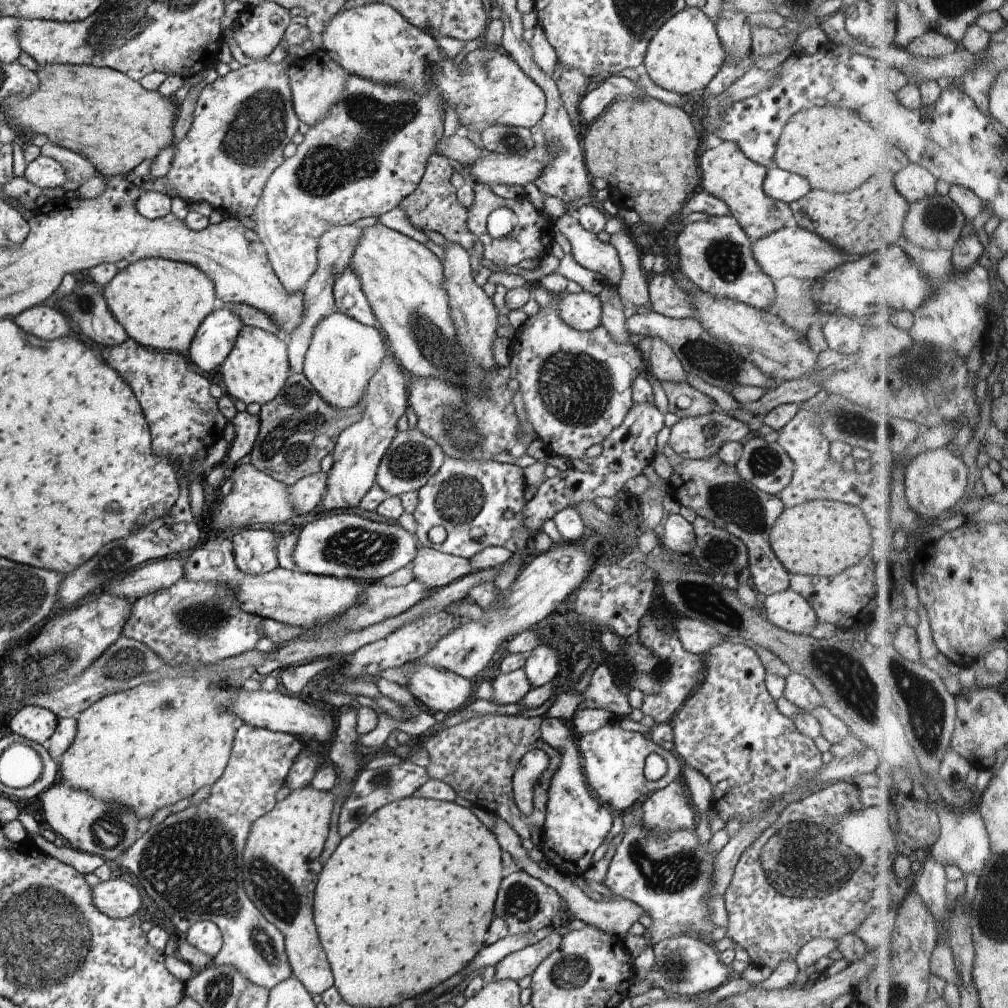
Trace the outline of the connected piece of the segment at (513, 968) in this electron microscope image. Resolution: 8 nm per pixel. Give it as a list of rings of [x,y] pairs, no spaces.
[[[554,930],[540,942],[508,954],[495,966],[494,980],[510,979],[518,982],[524,976],[532,976],[539,964],[558,948],[562,935],[563,931]]]

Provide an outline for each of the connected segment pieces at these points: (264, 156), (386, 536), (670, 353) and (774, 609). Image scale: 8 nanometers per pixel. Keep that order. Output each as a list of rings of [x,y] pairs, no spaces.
[[[266,58],[250,62],[225,75],[218,75],[214,82],[207,84],[195,104],[193,122],[186,137],[176,142],[171,170],[164,177],[138,180],[141,194],[144,191],[168,194],[168,190],[174,190],[176,197],[190,205],[194,202],[208,202],[212,208],[238,220],[244,216],[251,217],[270,175],[285,161],[282,152],[292,142],[301,122],[293,107],[289,66],[286,61],[272,63]]]
[[[328,514],[302,527],[293,550],[298,571],[358,582],[380,582],[414,558],[418,541],[398,524],[377,522],[358,514]]]
[[[651,337],[650,366],[652,374],[662,382],[686,382],[682,363],[677,359],[674,349],[660,337]]]
[[[790,588],[768,595],[764,604],[766,619],[785,631],[809,635],[818,624],[812,605]]]

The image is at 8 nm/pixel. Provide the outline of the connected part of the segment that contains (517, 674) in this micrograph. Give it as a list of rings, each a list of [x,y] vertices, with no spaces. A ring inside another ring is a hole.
[[[524,669],[500,673],[492,682],[493,702],[498,704],[516,704],[533,686]]]

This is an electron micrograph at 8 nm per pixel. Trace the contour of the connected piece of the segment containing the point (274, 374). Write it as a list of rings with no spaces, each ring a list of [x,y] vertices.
[[[241,324],[235,345],[220,365],[222,384],[226,386],[226,395],[233,400],[243,400],[266,404],[284,388],[290,376],[286,339],[258,327]]]

